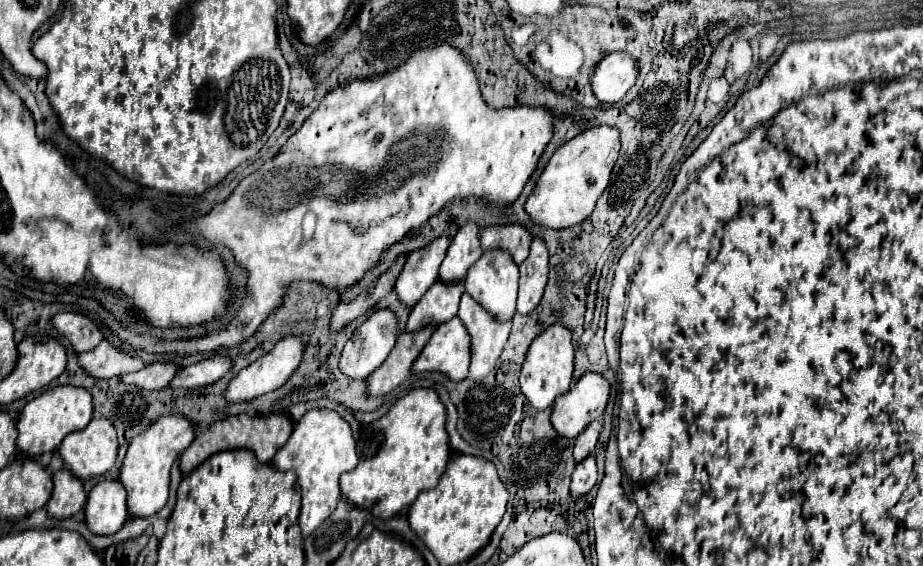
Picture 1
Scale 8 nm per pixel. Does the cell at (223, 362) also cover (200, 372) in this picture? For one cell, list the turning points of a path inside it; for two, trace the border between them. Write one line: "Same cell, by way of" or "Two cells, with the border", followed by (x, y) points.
Same cell, by way of (212, 368)

